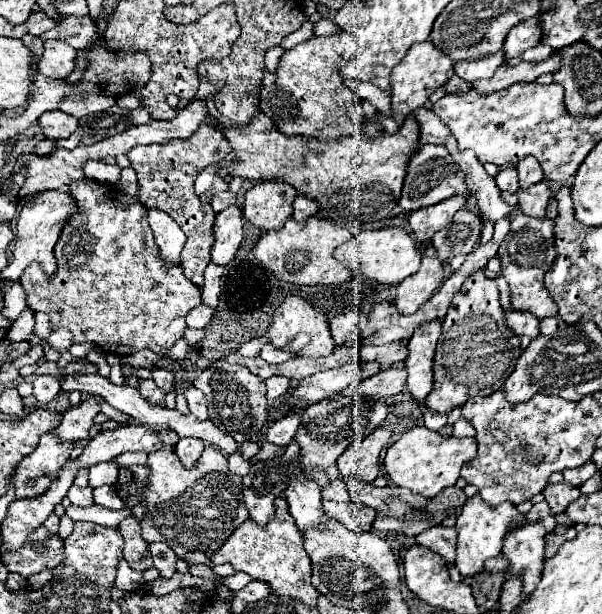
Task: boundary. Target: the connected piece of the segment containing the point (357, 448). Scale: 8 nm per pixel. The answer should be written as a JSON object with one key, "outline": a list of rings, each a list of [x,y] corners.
{"outline":[[[378,427],[370,435],[346,447],[346,451],[337,459],[340,475],[346,477],[366,477],[366,481],[374,481],[382,469],[382,453],[394,443],[392,427]]]}

